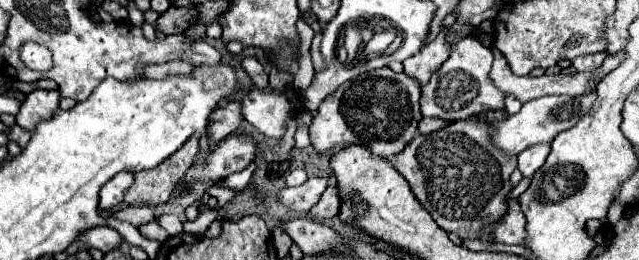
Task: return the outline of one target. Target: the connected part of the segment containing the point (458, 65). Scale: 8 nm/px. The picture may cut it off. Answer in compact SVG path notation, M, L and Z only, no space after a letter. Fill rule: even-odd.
M465 36L451 44L449 58L441 64L437 72L433 72L429 84L421 90L421 114L455 122L483 114L487 110L505 110L505 94L497 90L495 82L489 76L491 64L493 52L483 46L475 36Z

